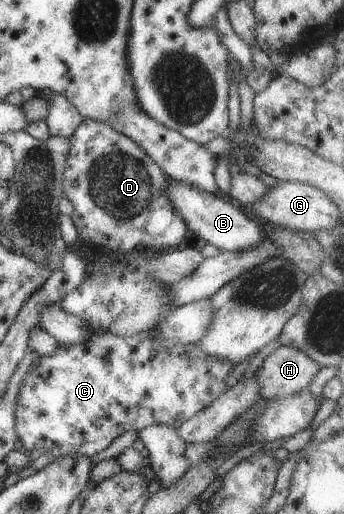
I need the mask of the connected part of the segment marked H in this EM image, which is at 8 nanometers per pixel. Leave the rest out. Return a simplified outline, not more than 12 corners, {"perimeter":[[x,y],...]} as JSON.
{"perimeter":[[281,345],[255,372],[273,400],[308,390],[321,368]]}

